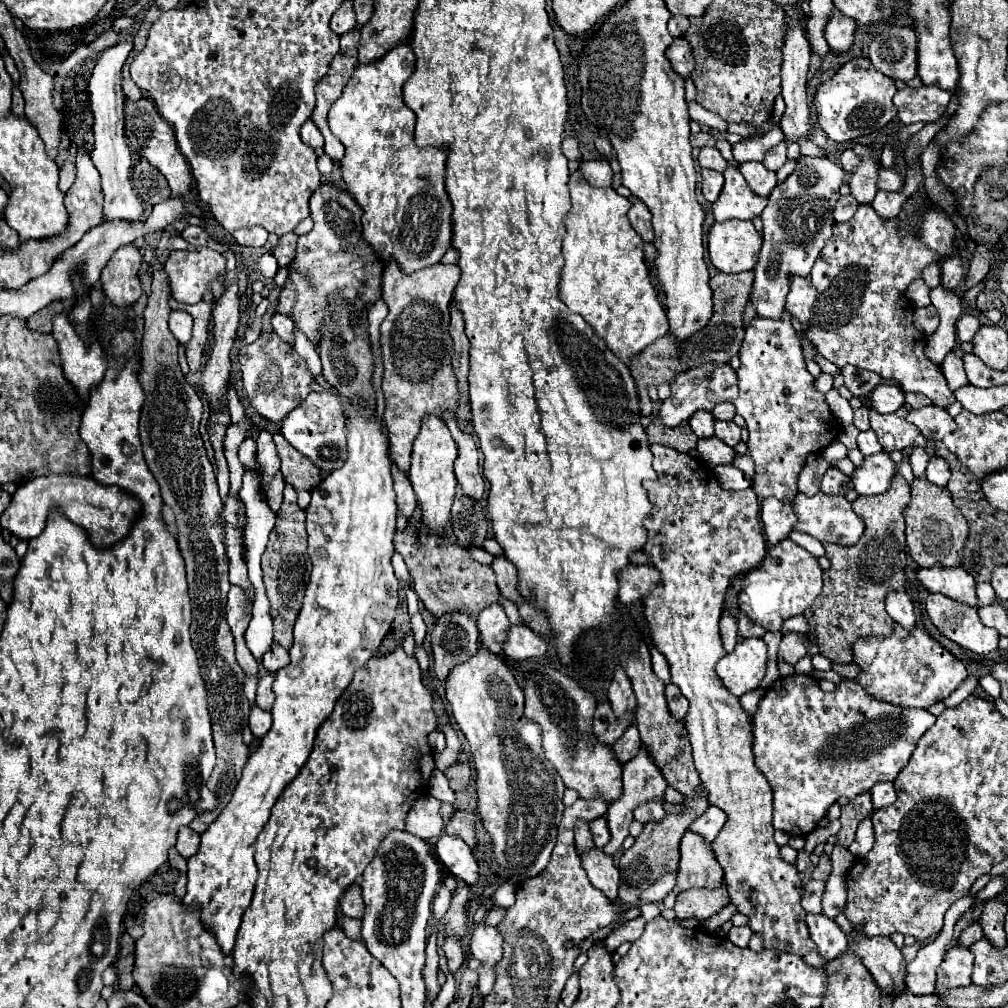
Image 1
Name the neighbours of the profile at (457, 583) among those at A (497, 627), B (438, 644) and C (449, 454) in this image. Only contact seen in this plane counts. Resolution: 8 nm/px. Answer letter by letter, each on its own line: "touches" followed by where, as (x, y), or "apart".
A: touches (487, 606)
B: touches (456, 611)
C: touches (430, 532)

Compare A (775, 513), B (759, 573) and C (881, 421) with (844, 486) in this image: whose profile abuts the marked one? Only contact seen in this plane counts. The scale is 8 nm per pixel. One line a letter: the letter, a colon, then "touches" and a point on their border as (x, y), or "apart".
A: apart
B: apart
C: apart

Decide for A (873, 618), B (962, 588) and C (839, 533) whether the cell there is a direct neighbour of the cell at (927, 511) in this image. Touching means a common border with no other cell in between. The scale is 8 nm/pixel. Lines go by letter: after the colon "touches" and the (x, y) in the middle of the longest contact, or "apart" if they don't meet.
A: touches (905, 520)
B: touches (940, 565)
C: apart

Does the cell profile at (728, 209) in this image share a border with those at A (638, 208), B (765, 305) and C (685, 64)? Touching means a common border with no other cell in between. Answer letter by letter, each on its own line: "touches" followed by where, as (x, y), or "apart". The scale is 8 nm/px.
A: apart
B: touches (764, 206)
C: apart

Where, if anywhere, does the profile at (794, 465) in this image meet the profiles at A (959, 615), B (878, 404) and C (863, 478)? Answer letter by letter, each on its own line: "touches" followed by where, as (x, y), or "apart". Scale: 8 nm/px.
A: apart
B: apart
C: apart

